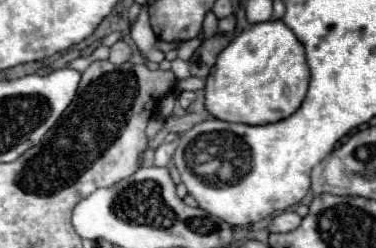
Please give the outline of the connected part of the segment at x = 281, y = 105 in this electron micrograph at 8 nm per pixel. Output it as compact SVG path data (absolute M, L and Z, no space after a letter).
M270 20L244 28L220 54L206 80L206 110L224 122L272 124L294 114L306 98L310 70L304 46L282 22Z

